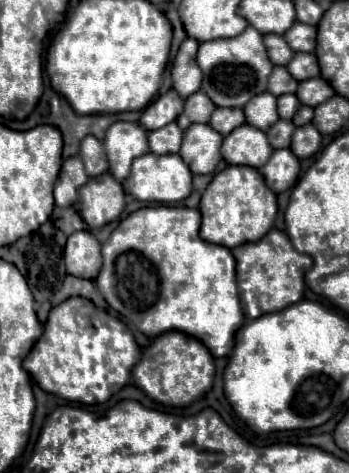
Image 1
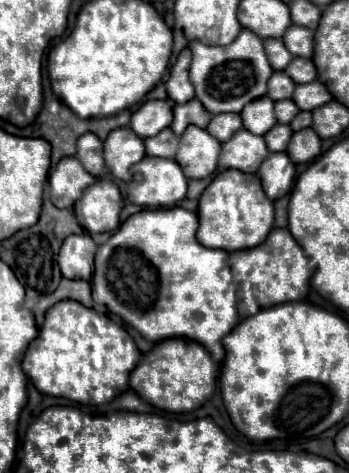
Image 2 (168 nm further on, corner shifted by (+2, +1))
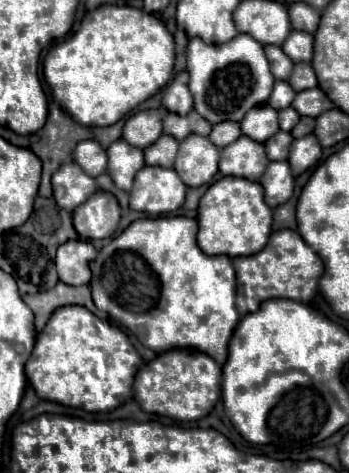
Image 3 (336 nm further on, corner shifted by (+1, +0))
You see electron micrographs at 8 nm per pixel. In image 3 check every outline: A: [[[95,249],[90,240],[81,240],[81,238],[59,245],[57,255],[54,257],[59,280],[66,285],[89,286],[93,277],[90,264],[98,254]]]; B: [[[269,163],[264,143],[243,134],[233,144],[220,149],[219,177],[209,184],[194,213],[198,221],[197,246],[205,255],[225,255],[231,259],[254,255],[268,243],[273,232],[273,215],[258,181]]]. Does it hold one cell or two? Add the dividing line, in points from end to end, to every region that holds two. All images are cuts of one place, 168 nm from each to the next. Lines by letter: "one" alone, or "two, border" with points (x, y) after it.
A: one
B: two, border (219, 177), (222, 175), (242, 176), (257, 182)

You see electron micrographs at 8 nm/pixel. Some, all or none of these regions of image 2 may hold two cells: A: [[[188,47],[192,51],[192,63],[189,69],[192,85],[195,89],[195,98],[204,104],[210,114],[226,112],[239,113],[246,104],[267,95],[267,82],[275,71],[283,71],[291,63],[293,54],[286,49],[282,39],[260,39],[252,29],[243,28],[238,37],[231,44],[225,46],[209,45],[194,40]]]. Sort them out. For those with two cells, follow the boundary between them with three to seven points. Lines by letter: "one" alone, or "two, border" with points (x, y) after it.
A: two, border (263, 39), (263, 50), (266, 53), (268, 63), (275, 70)

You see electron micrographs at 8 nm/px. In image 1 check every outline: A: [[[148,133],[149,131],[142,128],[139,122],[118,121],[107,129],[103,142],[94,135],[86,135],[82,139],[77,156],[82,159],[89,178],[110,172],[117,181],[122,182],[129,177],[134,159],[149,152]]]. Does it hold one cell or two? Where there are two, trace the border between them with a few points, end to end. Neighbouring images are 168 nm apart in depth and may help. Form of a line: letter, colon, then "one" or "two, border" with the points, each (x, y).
A: two, border (103, 142), (102, 146), (109, 171)

